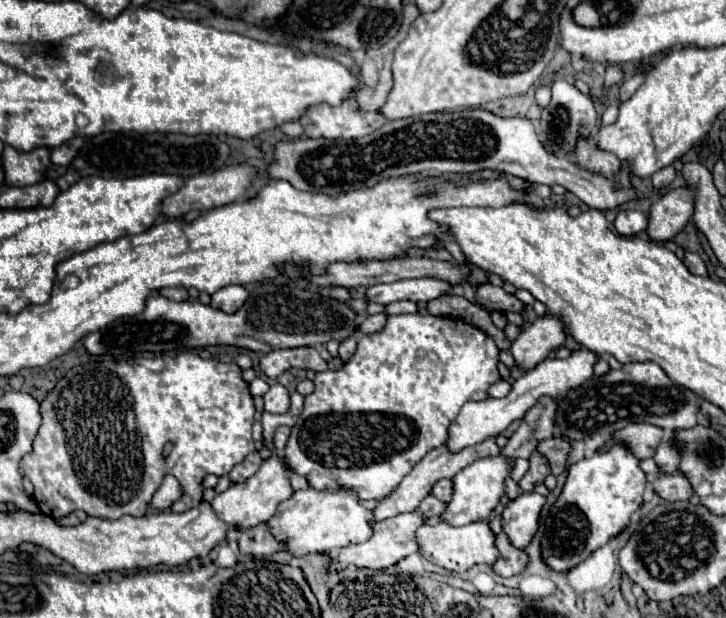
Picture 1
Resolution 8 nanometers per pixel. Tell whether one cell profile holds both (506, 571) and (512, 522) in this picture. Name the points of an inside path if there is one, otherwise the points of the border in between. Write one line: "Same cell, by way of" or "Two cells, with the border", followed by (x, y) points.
Two cells, with the border (500, 517), (502, 518), (503, 529), (505, 530), (505, 533), (510, 537), (510, 542), (515, 547), (520, 547), (521, 549), (524, 549)

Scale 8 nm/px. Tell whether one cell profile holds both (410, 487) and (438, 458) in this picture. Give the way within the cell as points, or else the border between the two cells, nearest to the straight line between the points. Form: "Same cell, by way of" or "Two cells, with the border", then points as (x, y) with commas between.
Same cell, by way of (423, 473)

